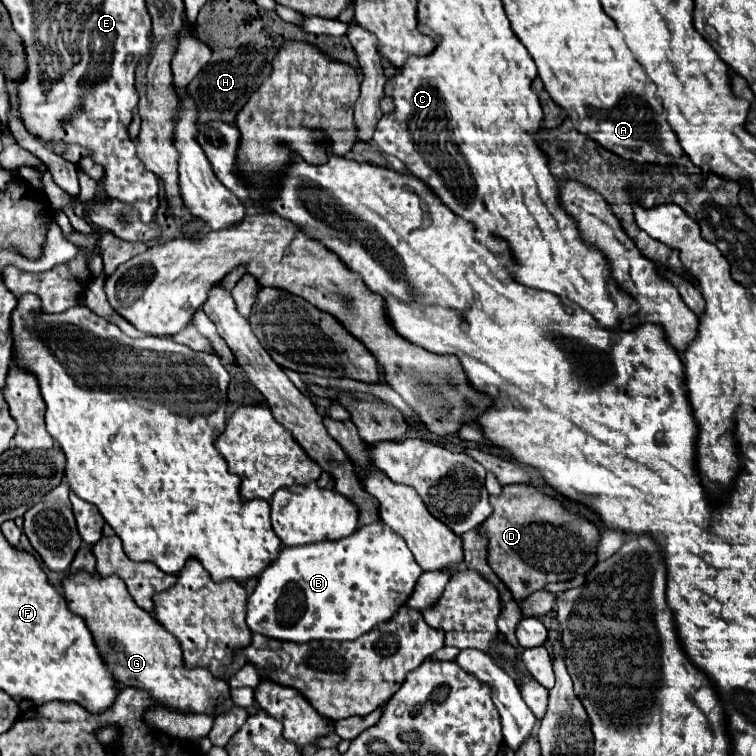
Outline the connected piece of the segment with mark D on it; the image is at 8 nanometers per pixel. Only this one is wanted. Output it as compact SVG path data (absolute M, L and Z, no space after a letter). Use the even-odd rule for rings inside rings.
M504 485L500 495L490 497L490 505L494 509L492 517L486 519L480 525L480 535L488 539L488 565L492 571L500 577L500 581L510 589L512 597L520 603L528 593L534 593L538 589L544 589L550 583L566 581L576 575L588 573L594 567L596 561L596 545L600 539L600 531L594 523L588 519L566 511L558 503L554 503L550 497L536 491L532 485Z

